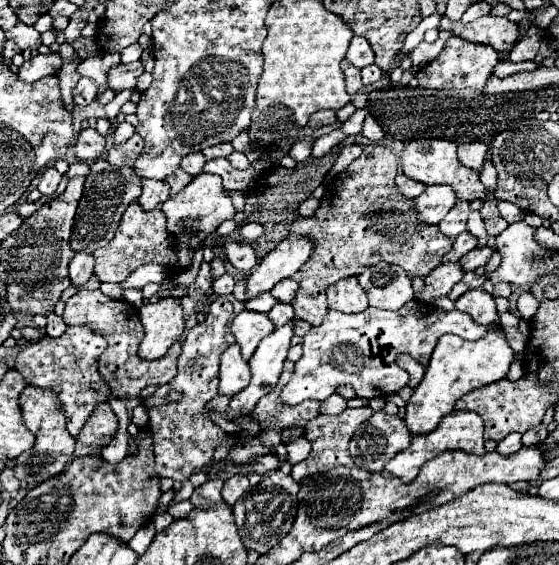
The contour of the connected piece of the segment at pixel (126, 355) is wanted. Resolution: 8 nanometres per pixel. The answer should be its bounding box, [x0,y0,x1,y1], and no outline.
[63,289,181,399]

